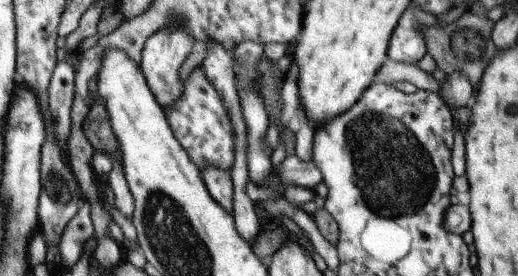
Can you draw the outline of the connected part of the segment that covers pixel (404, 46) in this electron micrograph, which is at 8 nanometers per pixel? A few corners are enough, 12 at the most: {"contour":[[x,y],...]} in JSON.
{"contour":[[395,28],[388,59],[415,65],[427,56],[418,30]]}

